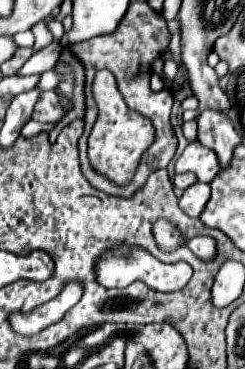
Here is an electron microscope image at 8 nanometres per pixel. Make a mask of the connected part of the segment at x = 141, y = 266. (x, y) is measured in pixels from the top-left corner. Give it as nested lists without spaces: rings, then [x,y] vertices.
[[[109,251],[99,261],[99,281],[105,287],[127,287],[131,281],[139,279],[139,281],[147,283],[151,289],[167,293],[167,291],[183,289],[189,283],[191,275],[193,275],[193,269],[191,269],[189,263],[171,263],[171,265],[167,265],[167,263],[161,263],[159,259],[155,259],[153,255],[149,257],[147,251],[139,251],[139,255],[135,259],[131,259],[131,257],[123,259],[123,255],[119,255],[119,251],[115,251],[115,253]]]

